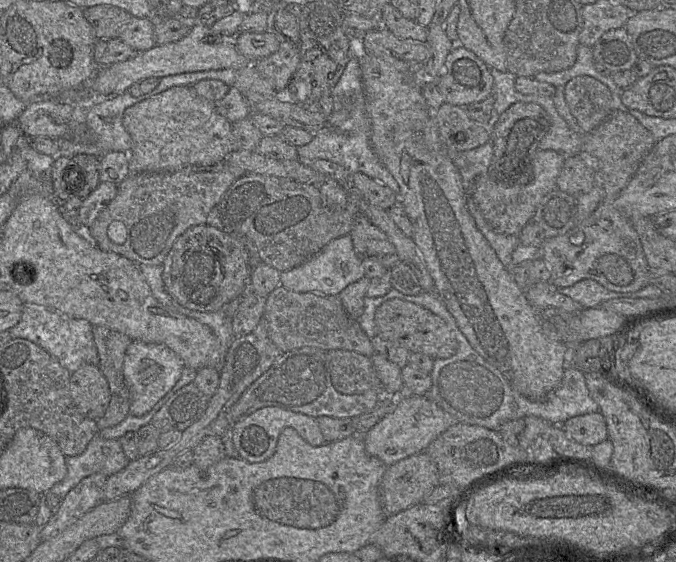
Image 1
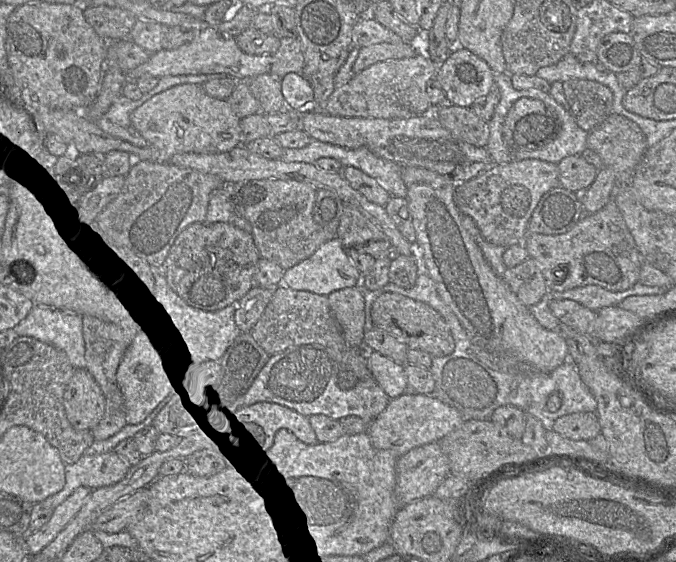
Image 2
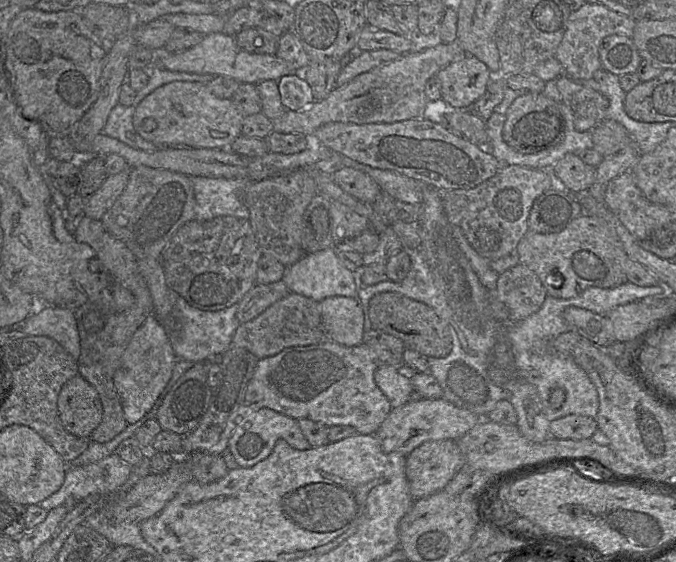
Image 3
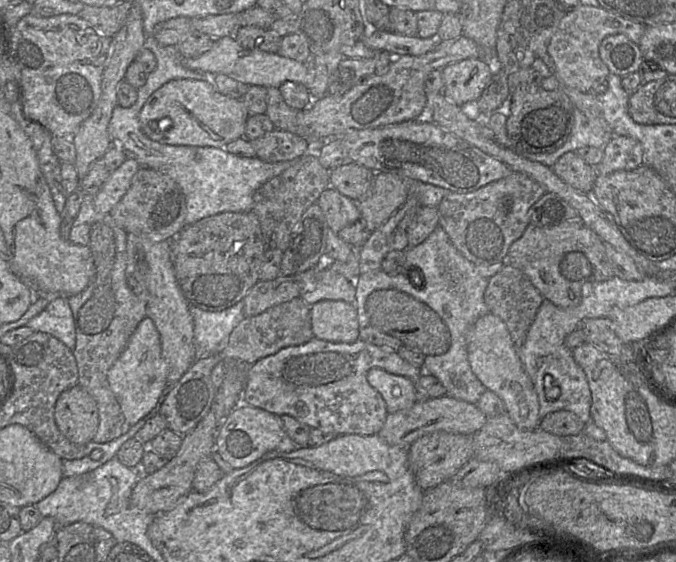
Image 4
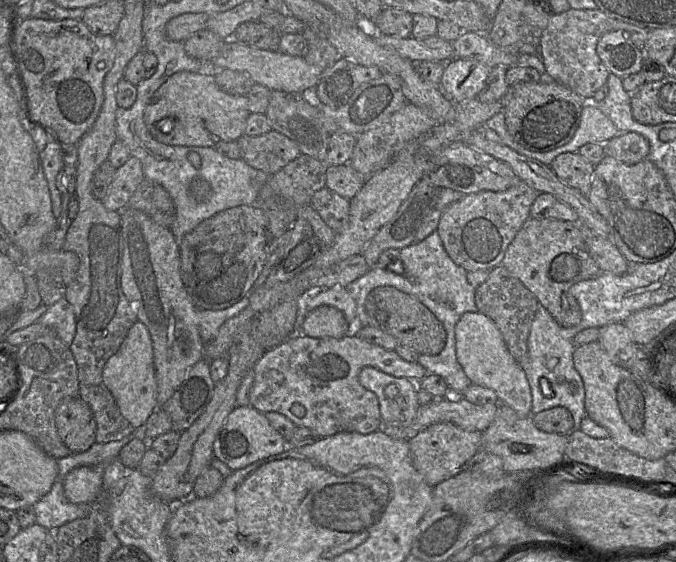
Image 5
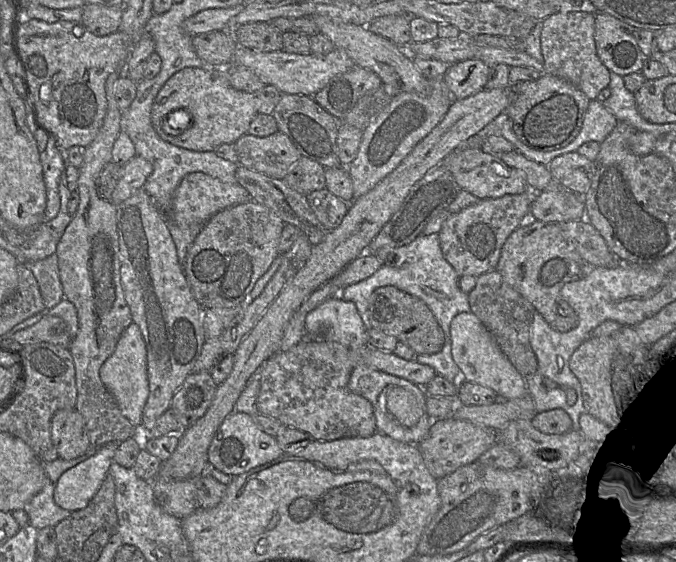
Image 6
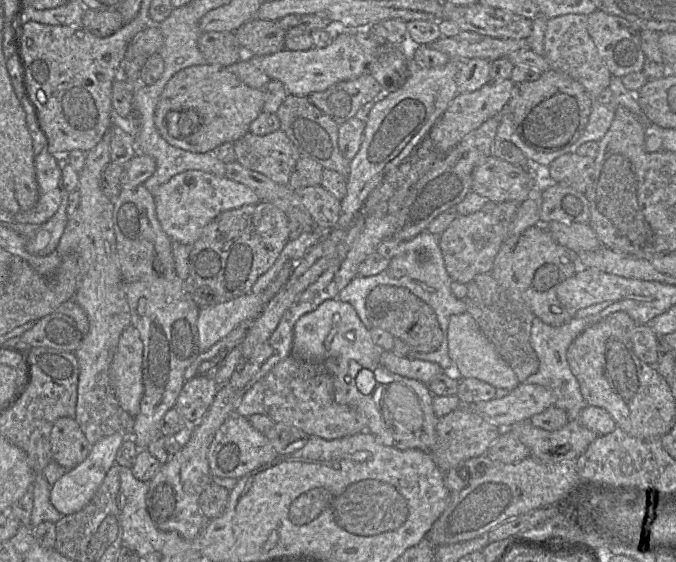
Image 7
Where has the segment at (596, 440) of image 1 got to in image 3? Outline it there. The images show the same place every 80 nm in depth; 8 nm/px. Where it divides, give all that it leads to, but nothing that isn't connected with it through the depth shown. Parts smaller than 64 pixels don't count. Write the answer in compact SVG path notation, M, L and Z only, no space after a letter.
M574 414L555 419L549 424L549 435L555 439L590 439L597 430L595 418Z

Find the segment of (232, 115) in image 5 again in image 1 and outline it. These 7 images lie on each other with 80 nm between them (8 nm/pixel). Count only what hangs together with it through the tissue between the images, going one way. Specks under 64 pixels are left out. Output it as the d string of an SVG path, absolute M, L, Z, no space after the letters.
M174 86L128 107L123 114L123 126L133 142L128 151L130 173L213 168L221 165L232 151L237 151L233 150L232 123L217 112L214 102L199 96L192 86Z

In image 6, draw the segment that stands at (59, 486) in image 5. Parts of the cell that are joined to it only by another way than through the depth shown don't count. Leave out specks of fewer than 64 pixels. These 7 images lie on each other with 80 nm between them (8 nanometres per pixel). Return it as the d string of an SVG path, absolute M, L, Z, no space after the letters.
M46 477L42 489L24 506L30 517L30 525L38 530L55 527L72 512L59 507L54 501L55 484Z

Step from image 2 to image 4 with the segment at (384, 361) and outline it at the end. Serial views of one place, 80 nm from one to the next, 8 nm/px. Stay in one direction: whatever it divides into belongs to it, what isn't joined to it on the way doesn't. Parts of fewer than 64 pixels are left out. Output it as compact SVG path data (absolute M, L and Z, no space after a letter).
M371 368L367 372L367 381L382 396L388 413L409 409L416 403L413 379Z

